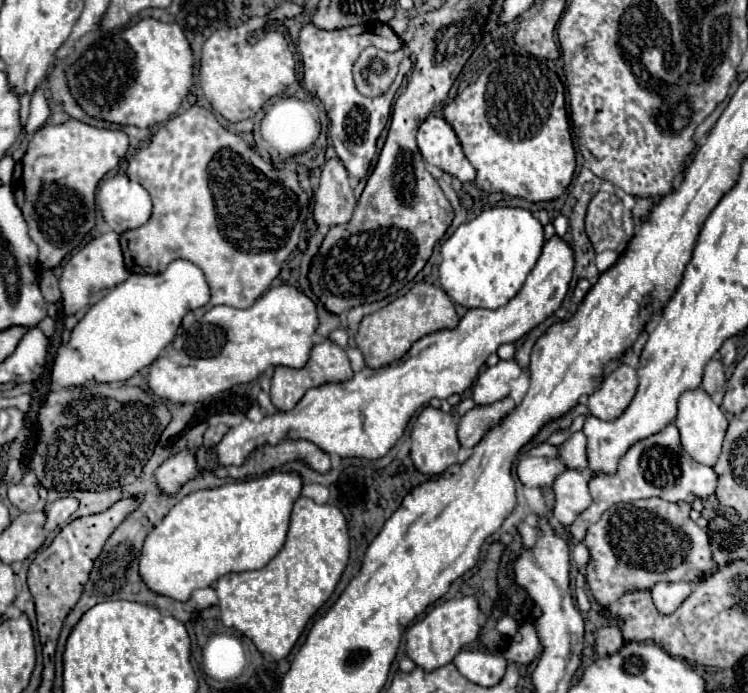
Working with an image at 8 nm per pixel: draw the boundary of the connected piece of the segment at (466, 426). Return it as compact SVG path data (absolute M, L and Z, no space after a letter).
M503 398L489 406L475 406L469 410L461 420L457 428L457 436L463 448L473 448L479 444L479 440L495 428L495 424L501 424L507 414L511 414L515 408L515 402L511 398Z

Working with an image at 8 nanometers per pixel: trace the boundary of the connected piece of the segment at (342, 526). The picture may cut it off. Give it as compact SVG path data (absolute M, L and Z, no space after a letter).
M299 498L293 506L287 540L285 540L285 546L281 548L281 552L261 570L231 572L217 580L215 590L219 596L223 624L229 628L237 628L247 638L251 638L261 654L269 654L273 660L283 660L291 652L295 642L299 640L299 636L305 630L305 624L311 620L311 616L333 594L333 590L347 566L347 558L349 558L349 532L347 532L345 516L339 512L339 508L329 506L329 504L319 506L311 498Z

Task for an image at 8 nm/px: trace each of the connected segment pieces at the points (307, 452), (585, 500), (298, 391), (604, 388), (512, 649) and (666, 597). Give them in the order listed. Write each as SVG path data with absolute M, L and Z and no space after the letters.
M293 440L293 442L281 442L277 446L261 446L257 448L249 460L235 468L213 468L213 456L207 454L207 468L213 470L219 478L249 478L249 476L263 476L275 468L281 468L283 464L289 464L293 460L303 460L307 466L311 466L315 472L329 472L331 460L325 452L321 452L315 444L305 440Z
M565 470L563 474L559 474L553 482L553 490L555 490L553 518L563 526L571 526L573 520L591 504L587 476L577 470Z
M325 340L323 344L313 346L307 366L303 366L299 370L285 368L285 366L275 368L275 374L273 374L273 380L271 380L271 402L279 410L289 412L291 408L295 408L295 404L303 398L303 394L309 388L317 388L317 386L323 386L323 384L329 384L329 382L347 382L351 376L353 376L353 370L351 370L351 364L349 364L349 358L347 358L345 350L337 344L333 344L331 340Z
M619 364L611 374L607 374L601 386L589 396L589 412L599 420L615 420L619 418L637 392L637 372Z
M525 622L519 628L519 634L521 634L521 640L511 642L509 648L503 652L503 656L505 656L507 662L513 662L513 664L529 664L541 652L533 624Z
M659 582L651 588L651 594L657 610L663 614L671 614L681 606L681 602L691 594L691 590L693 586L687 582Z

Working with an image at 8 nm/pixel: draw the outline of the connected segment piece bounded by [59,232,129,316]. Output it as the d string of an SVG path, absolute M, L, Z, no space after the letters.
M107 232L95 240L91 240L85 248L81 248L65 266L63 274L59 278L59 290L61 290L61 304L65 316L73 316L83 308L91 306L91 296L109 288L115 288L117 284L123 284L129 278L129 272L123 262L123 252L119 246L119 234Z

